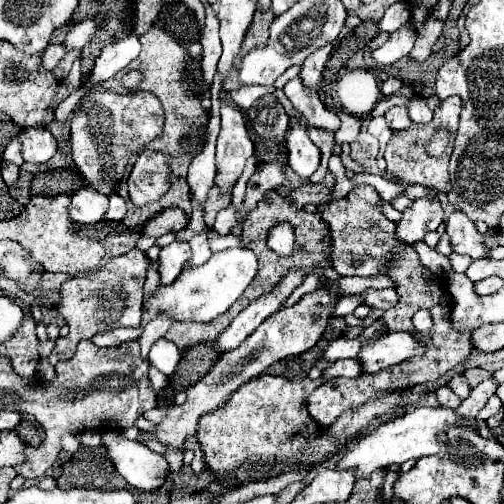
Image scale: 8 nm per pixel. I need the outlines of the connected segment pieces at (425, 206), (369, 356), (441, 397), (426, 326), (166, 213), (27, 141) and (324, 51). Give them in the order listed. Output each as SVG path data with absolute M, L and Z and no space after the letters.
M420 197L402 211L402 219L396 225L396 237L408 245L422 241L426 231L436 231L444 219L444 209L438 197Z
M400 331L400 333L386 333L380 339L362 341L360 353L356 359L360 361L362 373L376 373L380 369L392 367L400 361L406 361L420 353L422 345L414 339L414 335Z
M446 385L440 387L440 389L436 389L436 397L438 397L438 401L440 401L442 407L450 407L450 409L456 409L462 403L462 399L450 387L446 387Z
M420 309L420 311L414 315L412 323L414 323L414 329L416 329L418 335L422 335L422 337L430 335L430 329L432 329L432 317L430 317L430 313L428 313L426 309Z
M164 209L162 213L158 213L154 219L150 219L144 227L142 227L142 235L146 237L160 237L164 233L170 233L170 231L180 231L186 227L186 213L182 209Z
M30 127L22 131L22 157L32 163L46 163L58 151L58 141L46 127Z
M326 45L322 49L318 49L316 53L312 53L306 61L304 61L304 67L302 67L302 73L300 73L300 79L304 81L304 87L312 89L312 91L318 91L322 87L322 79L324 79L324 67L330 59L330 51L332 51L332 45Z

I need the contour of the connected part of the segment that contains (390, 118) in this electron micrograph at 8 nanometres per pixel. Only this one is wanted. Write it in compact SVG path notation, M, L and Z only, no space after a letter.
M392 107L390 111L386 111L384 119L386 119L386 123L388 123L388 127L390 127L392 131L408 129L408 127L412 125L412 121L410 121L410 117L408 117L406 107Z

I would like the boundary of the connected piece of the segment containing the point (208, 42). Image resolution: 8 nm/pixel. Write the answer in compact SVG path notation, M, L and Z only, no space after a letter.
M206 5L206 25L200 37L202 43L202 77L206 83L212 83L212 77L217 71L217 63L222 55L222 45L220 41L220 25L218 17L212 11L210 5Z

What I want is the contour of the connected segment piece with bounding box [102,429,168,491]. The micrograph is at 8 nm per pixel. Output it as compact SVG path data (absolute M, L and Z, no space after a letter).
M118 429L102 433L102 447L108 453L114 469L136 489L154 491L164 483L168 463L164 455L150 451L138 441L130 441Z

